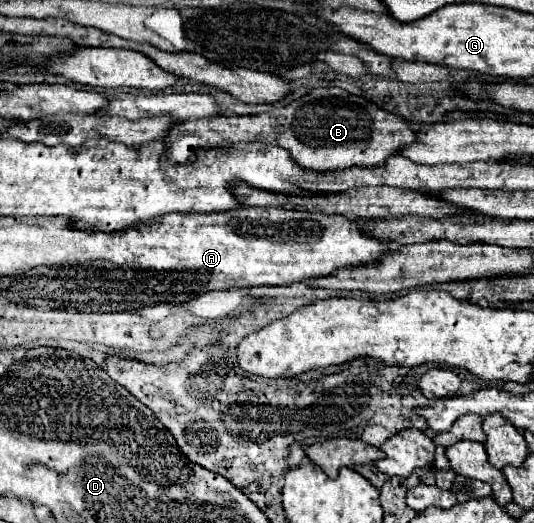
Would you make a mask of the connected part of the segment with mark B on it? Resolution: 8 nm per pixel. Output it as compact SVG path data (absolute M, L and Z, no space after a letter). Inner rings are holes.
M339 87L313 89L289 103L289 111L213 117L209 121L181 121L165 137L171 161L189 161L197 149L231 147L235 143L251 143L255 137L265 137L267 143L289 149L293 161L305 169L335 171L357 167L381 167L391 155L399 155L405 145L417 141L417 131L411 121L387 113L375 103L357 97Z

